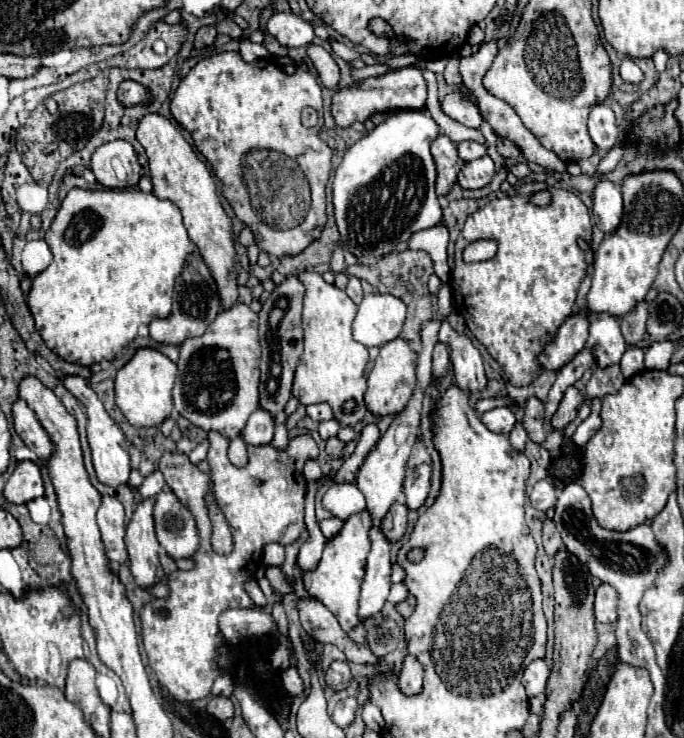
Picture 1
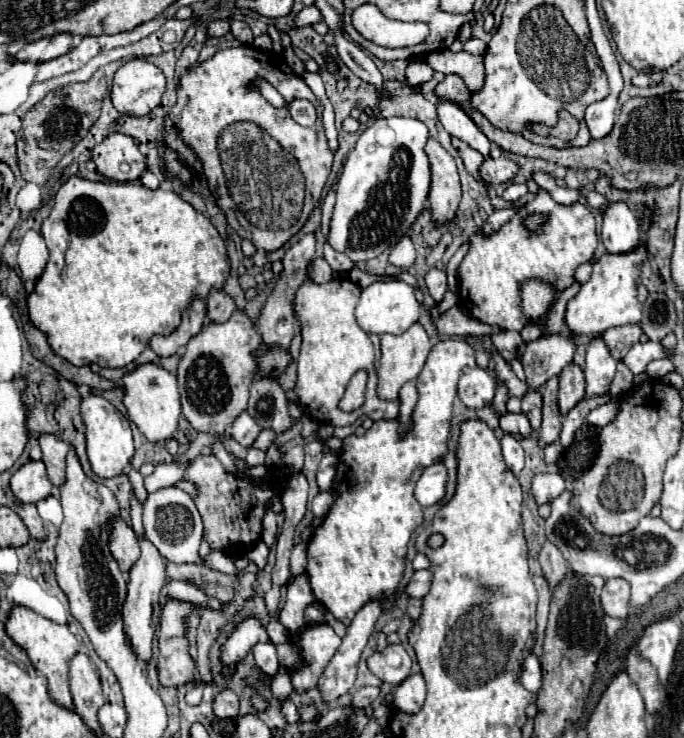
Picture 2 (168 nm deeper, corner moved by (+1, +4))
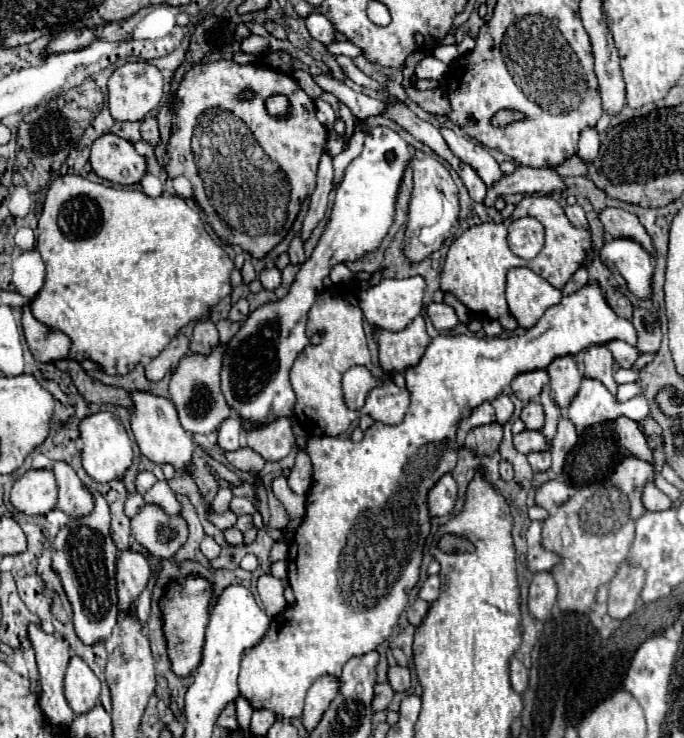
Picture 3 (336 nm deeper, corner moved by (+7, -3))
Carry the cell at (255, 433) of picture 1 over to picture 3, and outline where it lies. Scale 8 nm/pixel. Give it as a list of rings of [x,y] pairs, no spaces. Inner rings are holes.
[[[228,417],[222,421],[220,431],[218,431],[218,445],[224,451],[236,451],[240,447],[240,435],[242,435],[242,427],[240,427],[240,419],[236,417]]]

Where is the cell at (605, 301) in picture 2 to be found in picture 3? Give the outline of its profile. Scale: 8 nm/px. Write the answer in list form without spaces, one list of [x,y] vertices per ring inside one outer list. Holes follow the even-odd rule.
[[[592,283],[574,295],[562,297],[562,301],[556,307],[550,307],[534,327],[508,339],[440,333],[430,341],[420,363],[404,371],[412,401],[400,425],[384,425],[376,421],[358,443],[340,437],[310,437],[306,441],[306,453],[312,459],[312,485],[306,493],[304,521],[298,525],[294,539],[290,541],[290,553],[286,559],[294,603],[286,605],[270,621],[268,633],[254,647],[244,651],[238,677],[240,695],[248,699],[254,709],[270,709],[284,719],[300,717],[304,697],[316,679],[324,675],[338,679],[342,665],[350,657],[374,651],[386,641],[392,635],[400,613],[406,609],[408,593],[420,579],[424,543],[430,535],[426,497],[440,477],[456,467],[456,453],[460,449],[456,443],[458,423],[484,401],[492,403],[508,391],[516,375],[546,369],[558,355],[574,355],[612,339],[622,339],[634,345],[636,329],[630,321],[618,317],[610,309],[600,285]]]

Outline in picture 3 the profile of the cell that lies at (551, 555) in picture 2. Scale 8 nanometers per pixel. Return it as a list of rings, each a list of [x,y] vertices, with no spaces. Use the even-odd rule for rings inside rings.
[[[536,573],[530,583],[530,593],[528,593],[528,613],[530,617],[538,621],[546,621],[550,617],[552,607],[556,605],[556,583],[552,575],[546,573]]]

